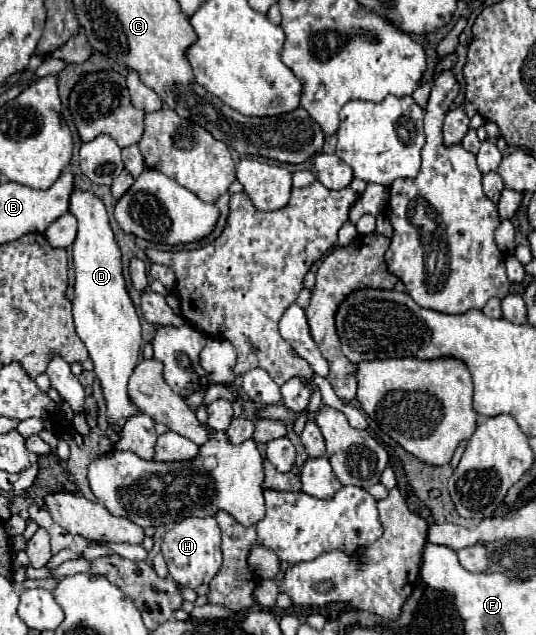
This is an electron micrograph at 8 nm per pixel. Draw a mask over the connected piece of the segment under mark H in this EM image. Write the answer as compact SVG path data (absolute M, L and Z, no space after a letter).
M214 516L204 518L184 518L176 522L162 540L162 554L168 566L170 576L182 588L196 590L200 584L210 584L210 580L218 574L222 566L222 552L220 552L220 528Z

